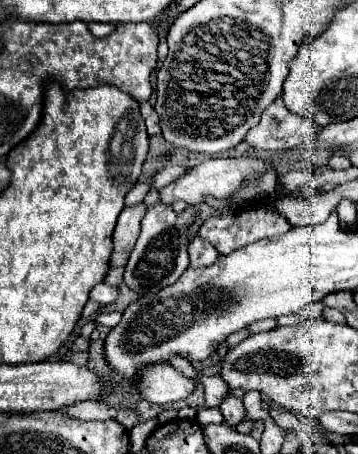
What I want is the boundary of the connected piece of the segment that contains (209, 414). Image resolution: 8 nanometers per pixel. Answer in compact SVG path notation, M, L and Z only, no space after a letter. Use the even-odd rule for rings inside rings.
M202 408L202 410L198 410L196 420L202 426L206 426L206 424L222 424L224 422L224 416L222 416L220 408Z

